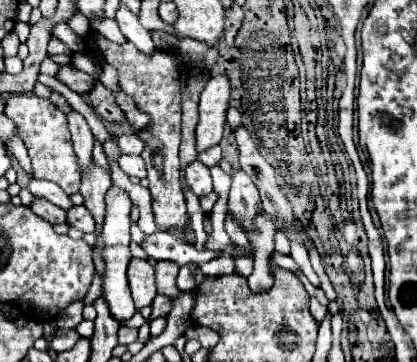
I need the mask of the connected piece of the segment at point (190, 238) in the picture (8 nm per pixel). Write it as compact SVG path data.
M91 29L91 33L85 37L85 49L87 55L97 55L105 63L117 69L119 75L119 89L133 97L139 111L147 113L151 121L135 129L135 135L143 139L145 149L141 153L145 167L147 167L147 179L149 179L149 191L153 199L153 215L159 231L167 231L169 227L187 227L187 243L195 243L195 235L189 225L189 215L185 209L185 197L181 189L181 175L179 175L179 141L181 141L181 91L179 91L179 61L173 53L165 51L153 51L151 55L145 55L135 45L117 45L111 43L107 37L103 37L97 29Z

